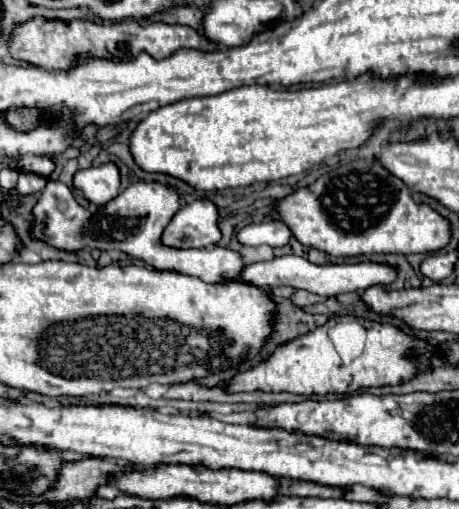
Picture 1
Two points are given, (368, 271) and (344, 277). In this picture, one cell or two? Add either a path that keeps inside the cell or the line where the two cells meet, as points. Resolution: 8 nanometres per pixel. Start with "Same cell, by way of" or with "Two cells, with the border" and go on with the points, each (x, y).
Same cell, by way of (356, 273)

